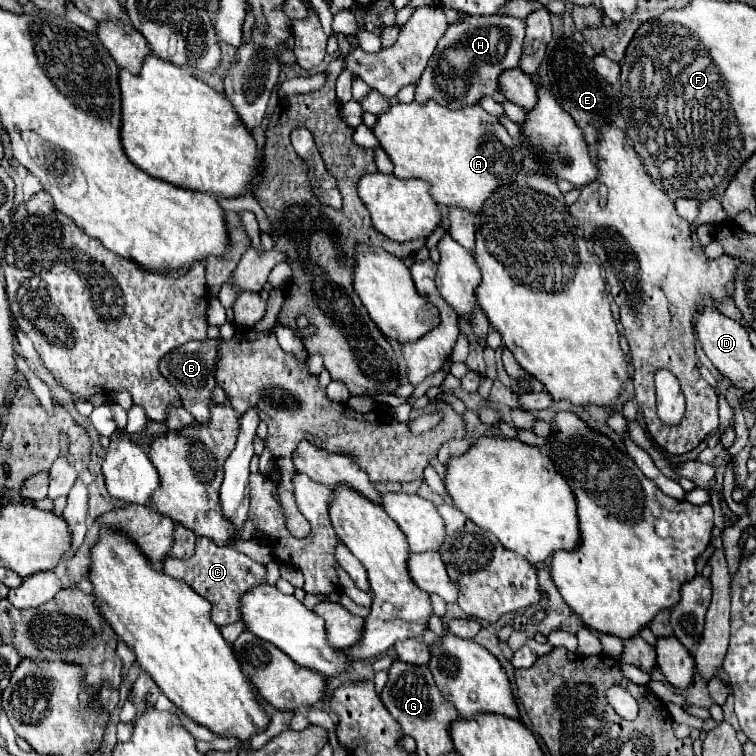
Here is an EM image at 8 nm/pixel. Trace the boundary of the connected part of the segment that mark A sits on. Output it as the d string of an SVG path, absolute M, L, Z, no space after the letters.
M417 100L411 104L399 102L379 114L371 130L393 162L393 174L429 182L429 194L439 206L461 206L469 212L481 212L483 202L499 184L515 182L523 162L515 140L479 104L451 110L435 100L425 104Z

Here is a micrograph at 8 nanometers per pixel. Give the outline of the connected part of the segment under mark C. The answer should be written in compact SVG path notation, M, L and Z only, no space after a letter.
M199 538L197 550L191 558L173 558L167 556L163 560L163 572L181 578L187 582L197 594L211 602L211 620L217 626L225 626L239 620L239 596L251 588L251 584L261 584L265 576L265 566L253 562L247 556L241 556L231 544L215 544L211 538Z

